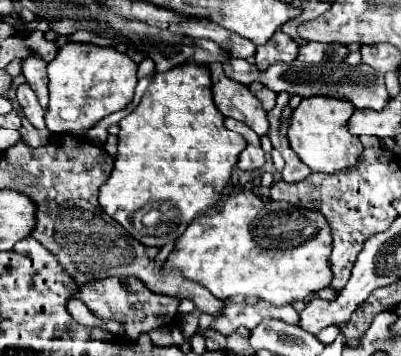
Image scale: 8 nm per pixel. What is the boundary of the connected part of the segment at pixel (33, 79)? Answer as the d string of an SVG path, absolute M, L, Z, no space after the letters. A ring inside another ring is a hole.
M31 55L31 57L27 57L23 61L23 75L25 75L27 83L31 85L31 89L35 91L35 95L39 97L41 107L47 111L49 97L47 97L47 73L45 73L45 67L47 67L47 63L37 55Z

